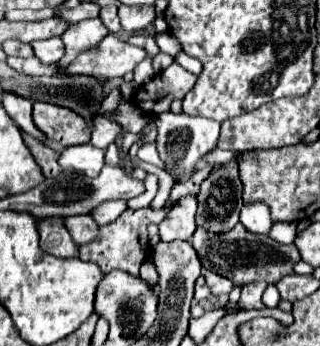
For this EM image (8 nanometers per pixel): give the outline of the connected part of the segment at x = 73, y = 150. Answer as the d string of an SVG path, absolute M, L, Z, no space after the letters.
M91 143L67 147L59 157L59 165L69 173L97 177L105 165L105 151L99 147L93 147Z

